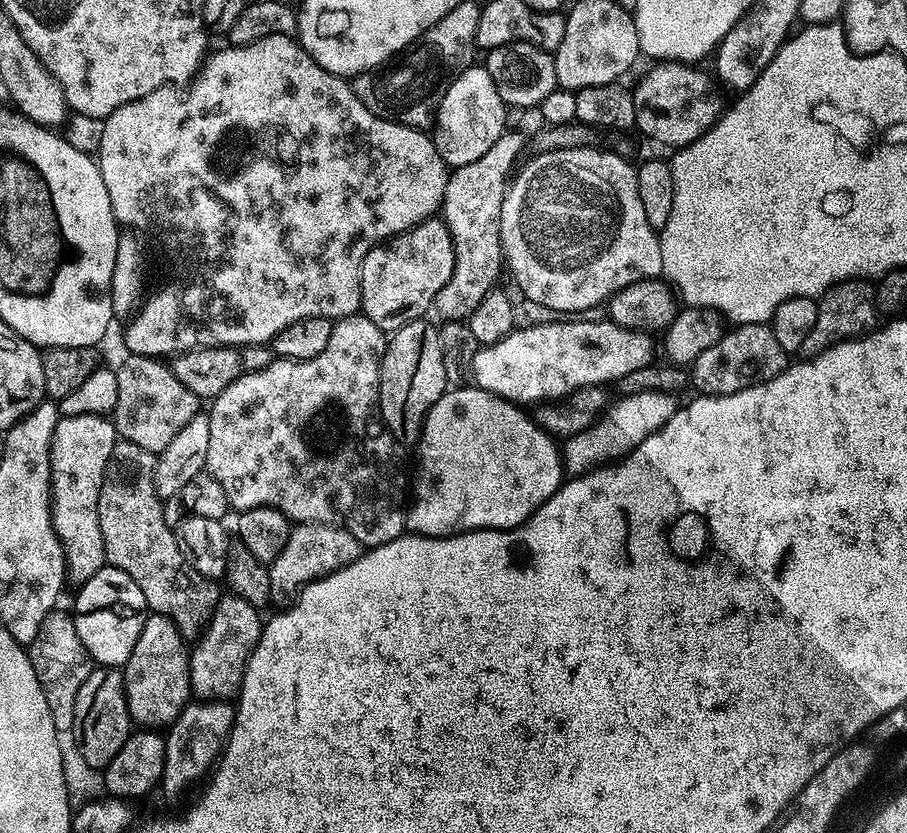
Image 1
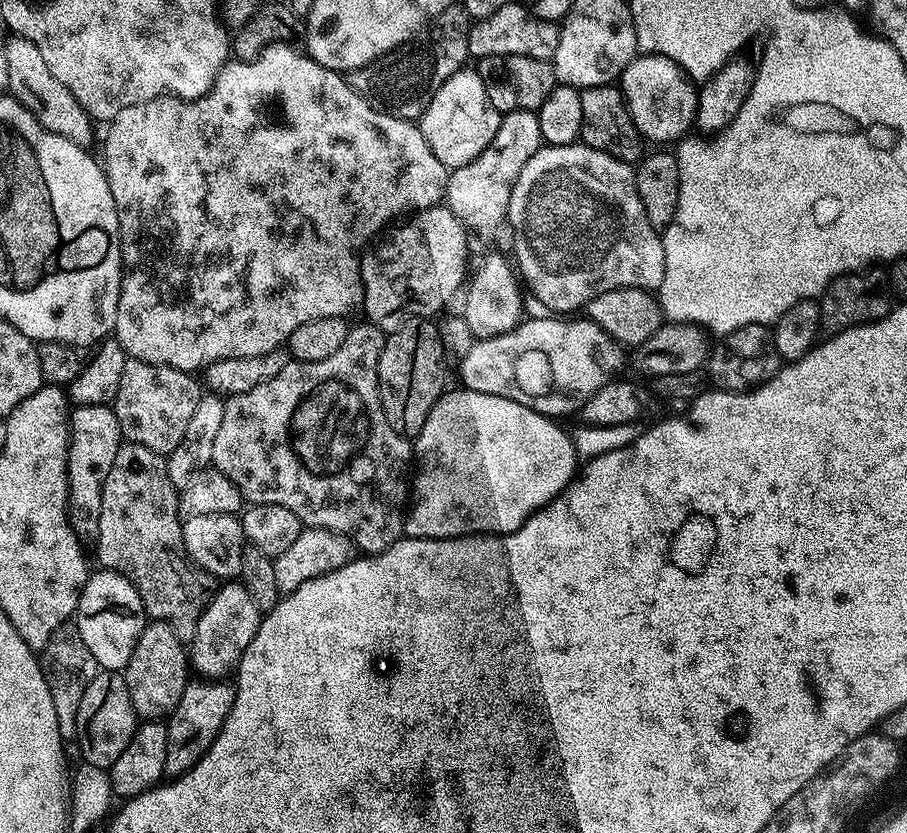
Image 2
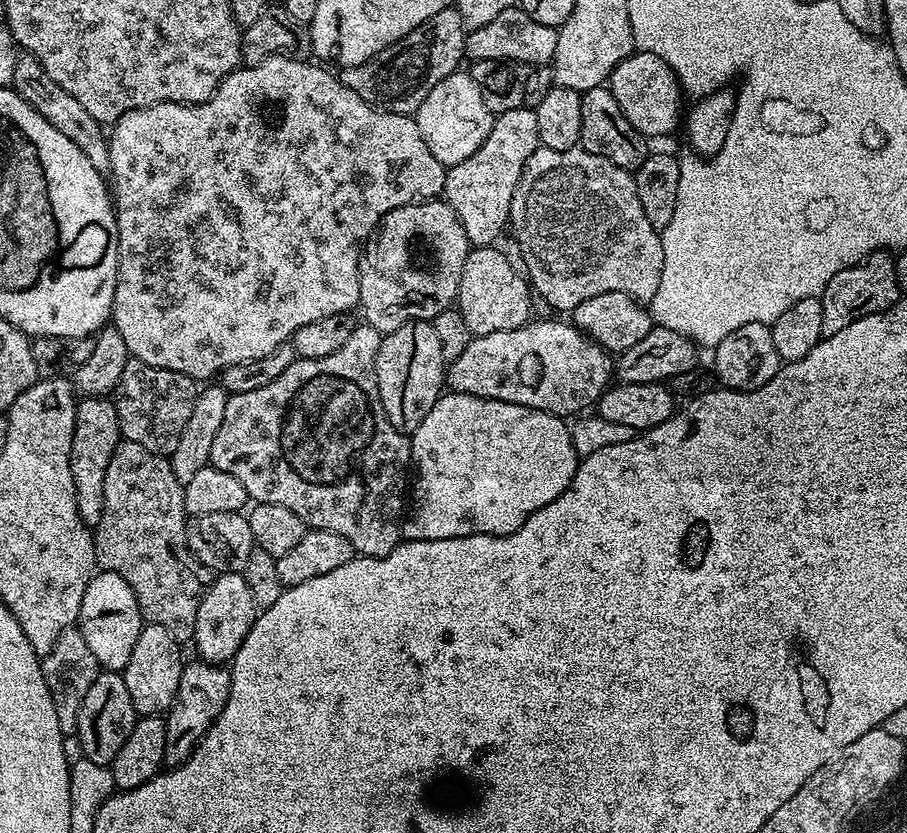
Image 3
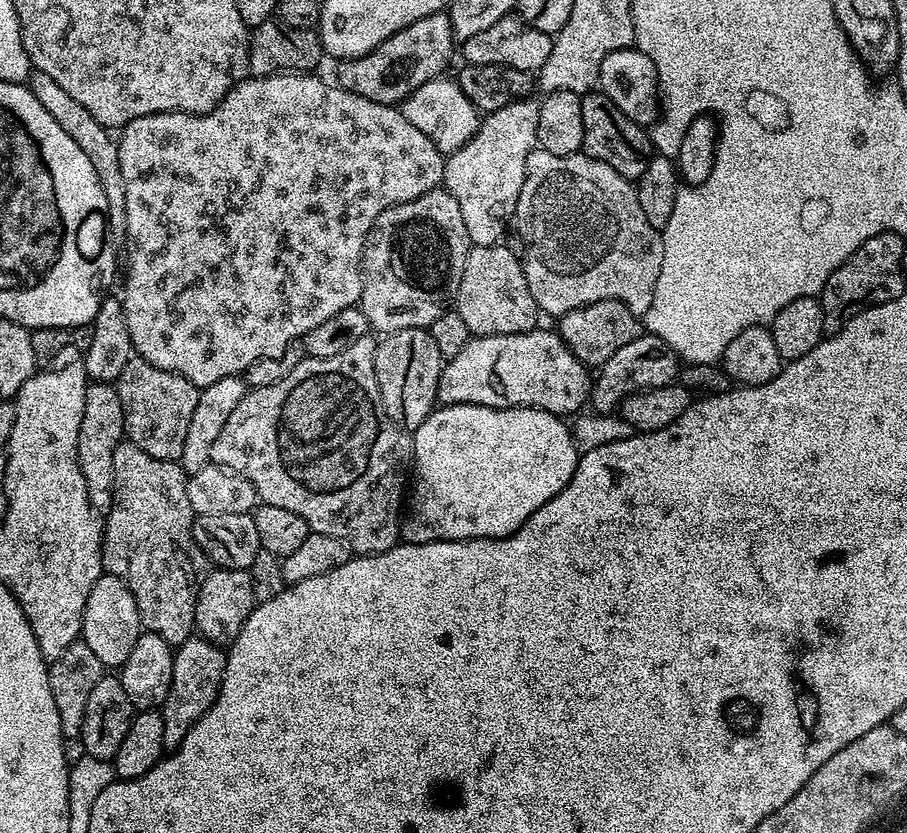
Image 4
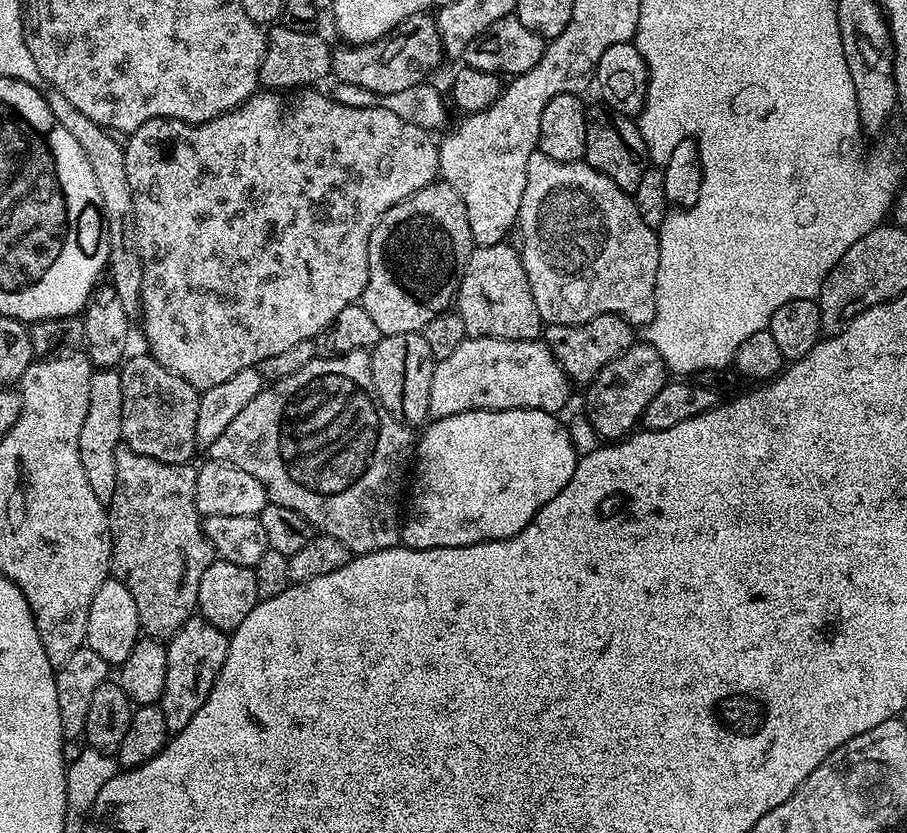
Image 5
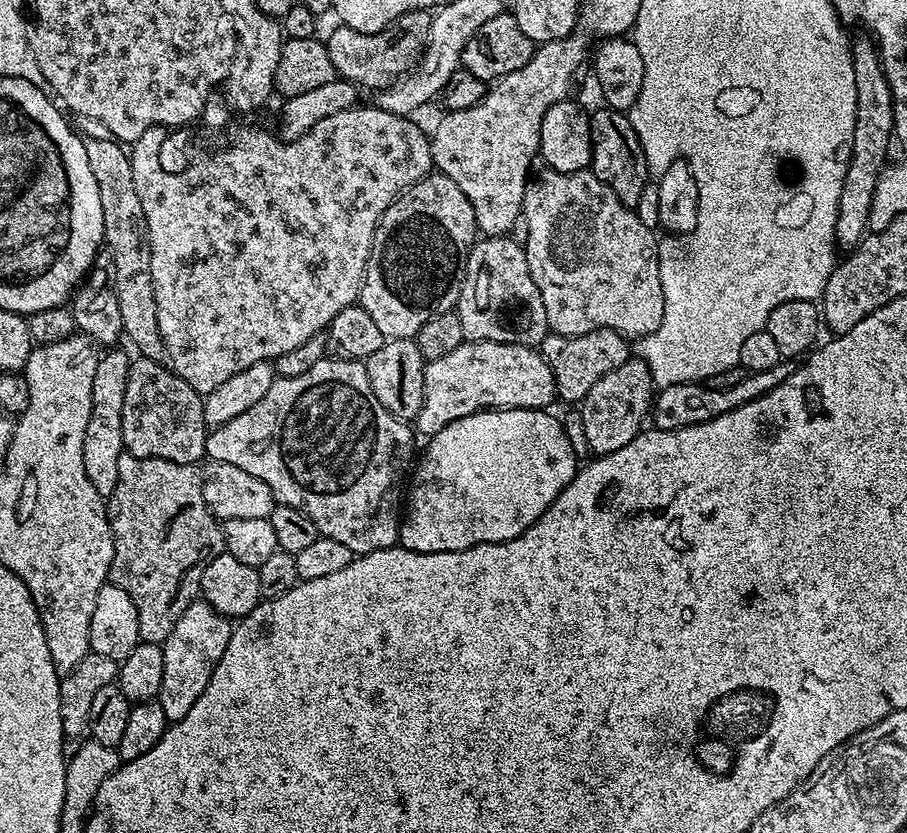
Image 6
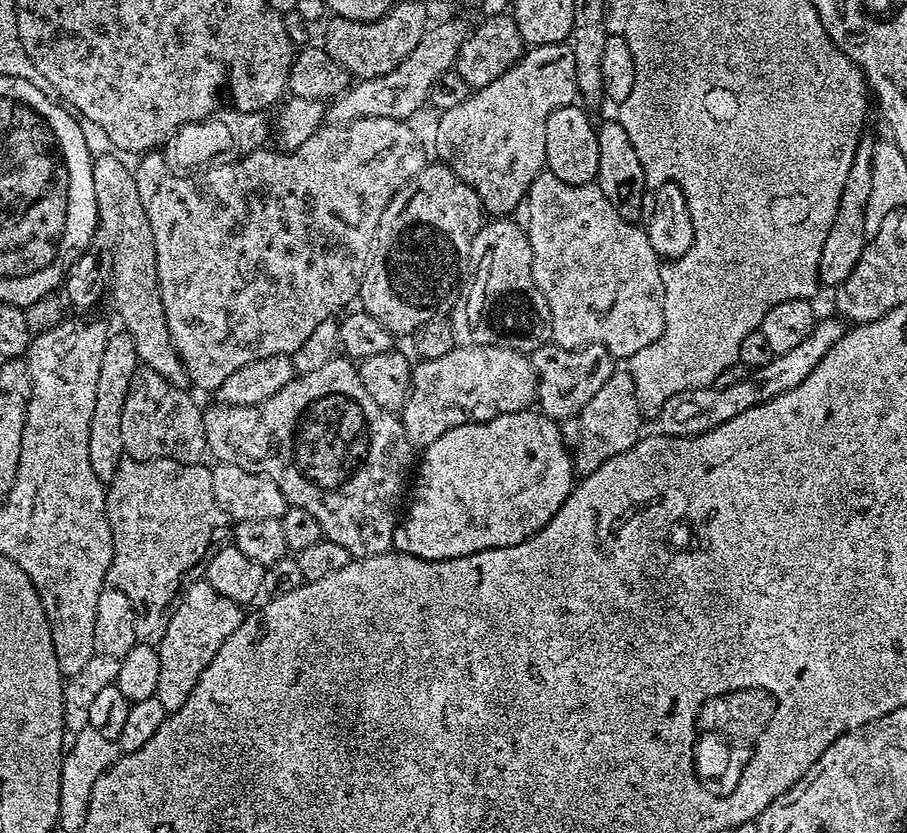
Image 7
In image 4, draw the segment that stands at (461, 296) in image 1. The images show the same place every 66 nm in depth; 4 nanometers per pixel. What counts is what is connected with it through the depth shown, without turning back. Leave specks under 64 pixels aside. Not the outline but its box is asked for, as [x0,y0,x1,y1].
[442,98,539,226]

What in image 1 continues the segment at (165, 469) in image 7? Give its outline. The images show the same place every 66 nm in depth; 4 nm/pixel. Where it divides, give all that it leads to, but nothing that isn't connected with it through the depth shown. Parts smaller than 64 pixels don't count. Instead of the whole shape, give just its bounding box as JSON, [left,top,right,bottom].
[98,439,222,642]

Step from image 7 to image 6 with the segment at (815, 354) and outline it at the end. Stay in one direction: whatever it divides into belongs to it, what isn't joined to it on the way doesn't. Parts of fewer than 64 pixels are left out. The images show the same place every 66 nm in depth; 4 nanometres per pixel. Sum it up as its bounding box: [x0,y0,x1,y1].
[654,362,789,430]

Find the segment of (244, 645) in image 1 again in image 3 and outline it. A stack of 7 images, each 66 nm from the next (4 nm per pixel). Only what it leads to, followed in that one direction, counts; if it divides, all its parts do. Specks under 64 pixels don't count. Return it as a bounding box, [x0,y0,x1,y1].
[192,572,258,665]

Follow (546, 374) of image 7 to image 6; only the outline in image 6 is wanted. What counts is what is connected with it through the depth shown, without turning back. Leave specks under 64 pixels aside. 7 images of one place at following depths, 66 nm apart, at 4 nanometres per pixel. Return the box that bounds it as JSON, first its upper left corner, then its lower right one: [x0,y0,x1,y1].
[538,328,632,404]

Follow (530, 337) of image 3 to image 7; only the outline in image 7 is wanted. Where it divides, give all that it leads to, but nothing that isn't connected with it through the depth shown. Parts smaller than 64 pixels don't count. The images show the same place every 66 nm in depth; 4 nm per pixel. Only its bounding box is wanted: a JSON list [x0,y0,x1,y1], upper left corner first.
[399,344,537,449]

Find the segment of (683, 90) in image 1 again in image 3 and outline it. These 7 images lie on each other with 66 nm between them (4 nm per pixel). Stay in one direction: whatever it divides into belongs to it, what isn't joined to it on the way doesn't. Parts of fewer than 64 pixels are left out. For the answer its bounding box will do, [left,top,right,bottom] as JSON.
[610,50,686,138]

